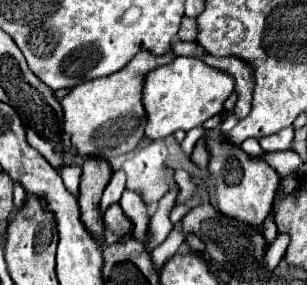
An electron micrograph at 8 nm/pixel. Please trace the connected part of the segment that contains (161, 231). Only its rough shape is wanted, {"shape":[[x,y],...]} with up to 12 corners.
{"shape":[[168,192],[150,218],[152,242],[146,246],[154,250],[172,230],[168,210],[176,192]]}

